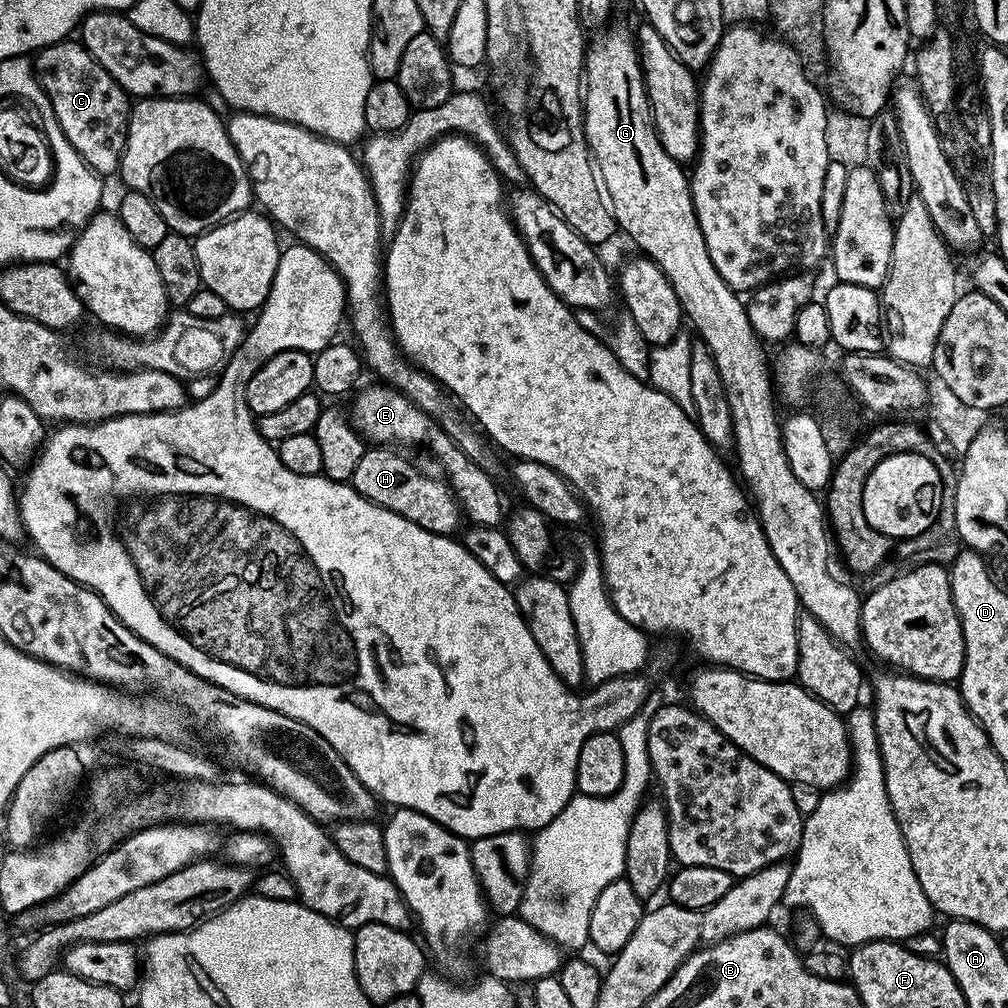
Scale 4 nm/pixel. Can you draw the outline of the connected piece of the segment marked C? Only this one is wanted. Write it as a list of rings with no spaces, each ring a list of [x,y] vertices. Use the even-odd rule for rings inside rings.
[[[69,38],[58,44],[51,44],[42,48],[34,56],[34,67],[42,77],[44,93],[50,98],[50,106],[56,115],[58,126],[62,134],[74,146],[74,150],[86,162],[97,176],[107,178],[108,175],[119,173],[122,154],[126,150],[128,137],[128,113],[130,111],[130,97],[114,78],[110,78],[107,70],[84,49],[79,39]]]

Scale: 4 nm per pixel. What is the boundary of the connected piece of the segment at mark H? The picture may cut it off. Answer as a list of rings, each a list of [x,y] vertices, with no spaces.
[[[392,446],[369,447],[362,454],[362,462],[358,462],[354,470],[350,481],[352,487],[370,502],[386,510],[394,510],[394,514],[402,514],[402,518],[422,526],[422,530],[436,532],[439,536],[455,533],[455,528],[461,527],[462,509],[456,503],[452,489],[443,479],[435,480],[419,472],[400,452],[403,451]]]

